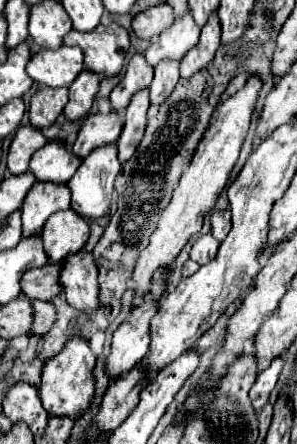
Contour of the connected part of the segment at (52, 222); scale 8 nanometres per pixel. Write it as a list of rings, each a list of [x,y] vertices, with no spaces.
[[[72,209],[56,211],[42,227],[44,251],[50,261],[62,261],[66,255],[80,251],[88,239],[88,219],[74,215]]]

